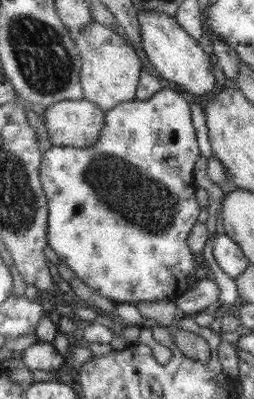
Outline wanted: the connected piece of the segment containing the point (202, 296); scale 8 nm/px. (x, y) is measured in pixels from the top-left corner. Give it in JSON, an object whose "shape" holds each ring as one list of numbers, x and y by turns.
{"shape":[[212,278,198,280,193,289,178,298,177,307,186,316,193,316,207,307,216,306,219,302,218,293,218,286]]}

